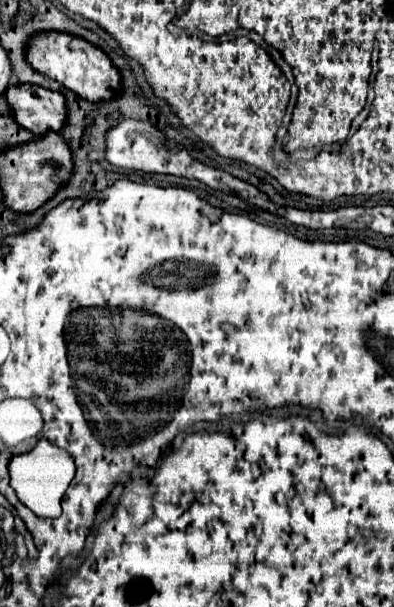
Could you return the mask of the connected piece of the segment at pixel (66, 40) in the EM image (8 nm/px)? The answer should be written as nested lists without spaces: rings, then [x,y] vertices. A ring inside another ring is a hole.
[[[40,31],[40,33],[32,35],[26,45],[26,61],[34,71],[52,77],[66,89],[74,91],[76,95],[80,95],[82,99],[92,101],[92,103],[106,101],[106,99],[114,97],[116,91],[120,89],[118,69],[104,55],[104,51],[94,47],[86,39],[74,37],[70,33],[62,33],[62,31],[52,31],[52,33],[44,31],[42,33]]]

